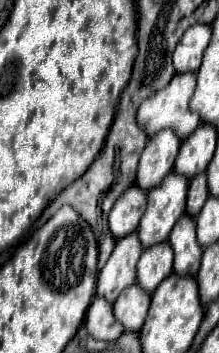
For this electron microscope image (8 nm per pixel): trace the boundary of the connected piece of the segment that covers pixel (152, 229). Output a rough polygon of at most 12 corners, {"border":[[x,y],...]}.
{"border":[[178,173],[148,191],[138,225],[142,247],[168,239],[186,209],[188,181]]}

